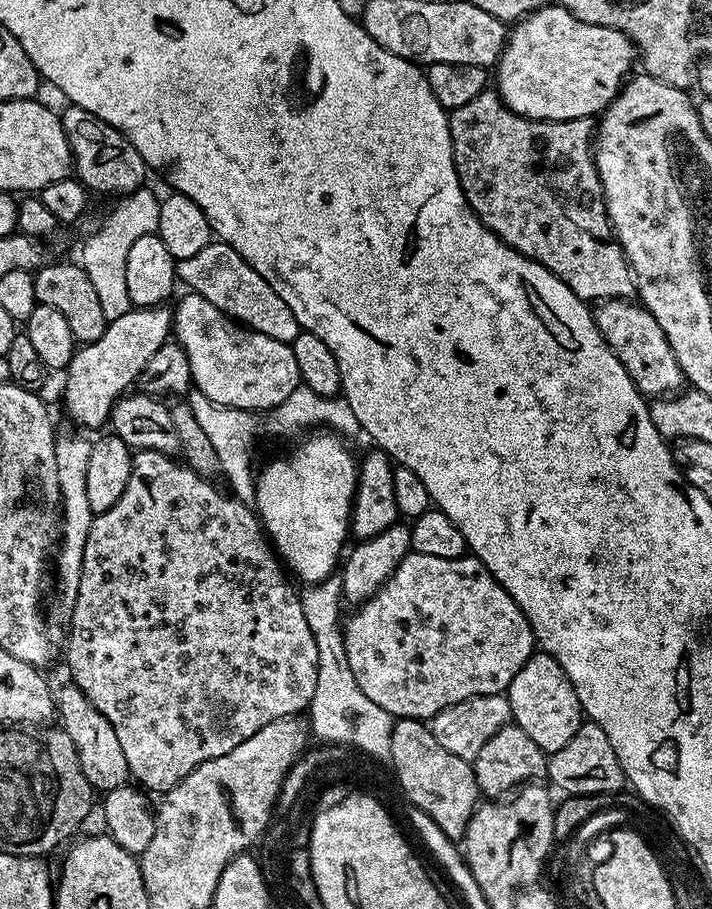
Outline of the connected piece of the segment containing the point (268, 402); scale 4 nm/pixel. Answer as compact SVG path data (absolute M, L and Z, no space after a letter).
M185 291L183 295L174 304L172 330L175 343L180 344L182 350L186 350L186 358L190 358L195 391L206 394L210 402L221 408L271 410L301 387L292 345L266 338L266 334L236 323L196 292Z

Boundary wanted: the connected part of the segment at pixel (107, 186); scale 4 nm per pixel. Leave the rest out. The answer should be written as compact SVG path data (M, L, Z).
M68 106L65 109L60 116L60 121L66 130L66 138L72 151L74 176L88 189L89 193L127 194L145 183L146 165L142 154L134 150L132 143L122 133L114 130L114 126L102 122L102 118L90 114L90 110L82 110L75 106Z

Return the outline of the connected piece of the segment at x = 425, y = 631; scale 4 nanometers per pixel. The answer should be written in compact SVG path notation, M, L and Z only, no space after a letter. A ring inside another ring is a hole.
M409 551L408 555L402 558L400 565L392 571L389 580L357 608L360 609L349 620L347 617L342 624L344 649L346 658L350 662L350 670L354 670L354 678L358 682L362 694L366 694L366 698L370 698L370 702L378 702L378 706L382 706L382 710L386 710L394 718L428 722L442 710L446 710L458 702L466 702L466 698L499 696L507 693L518 670L522 670L522 666L526 666L526 662L534 655L534 637L530 622L524 617L522 610L514 602L514 598L510 598L508 591L492 577L490 570L486 570L483 562L471 554L465 554L458 558L430 558L430 554Z

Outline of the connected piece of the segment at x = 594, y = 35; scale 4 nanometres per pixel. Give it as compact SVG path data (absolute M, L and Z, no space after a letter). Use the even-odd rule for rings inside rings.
M552 2L511 25L500 59L494 65L494 88L507 108L514 110L514 114L531 120L596 118L624 87L633 71L632 59L635 61L637 56L638 53L626 34L610 30L606 26L582 22L561 8L559 3Z

